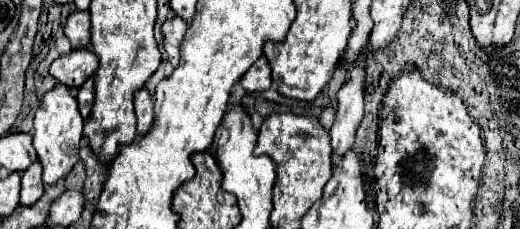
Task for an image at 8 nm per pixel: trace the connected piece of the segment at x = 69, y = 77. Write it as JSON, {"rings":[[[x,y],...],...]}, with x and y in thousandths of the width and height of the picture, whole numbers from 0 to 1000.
{"rings":[[[152,210],[152,218],[137,218],[125,245],[113,245],[94,314],[106,349],[113,349],[117,367],[129,376],[156,376],[171,332],[183,323],[190,271],[190,253],[183,253],[183,227],[175,210]]]}

